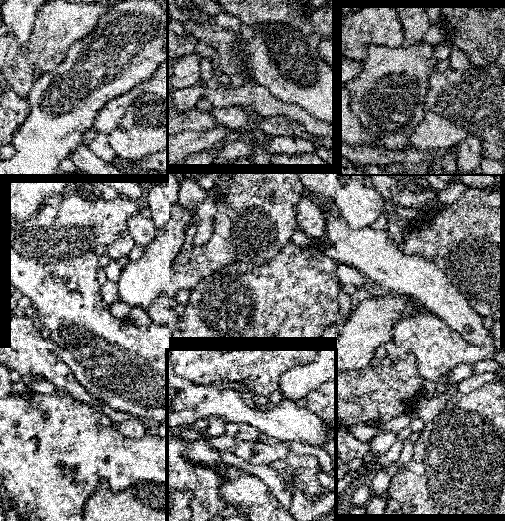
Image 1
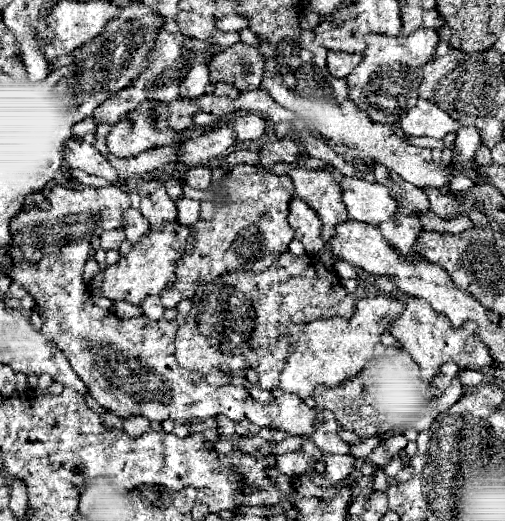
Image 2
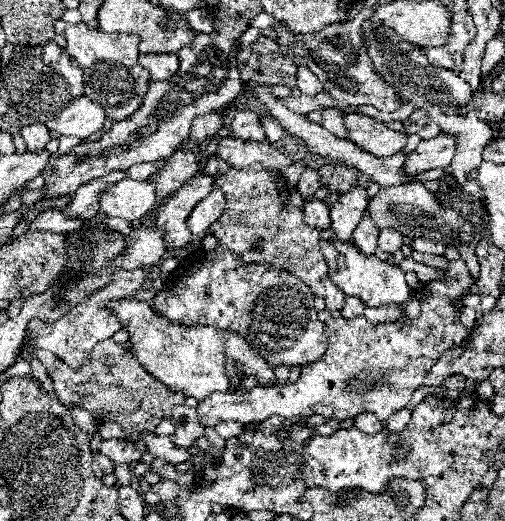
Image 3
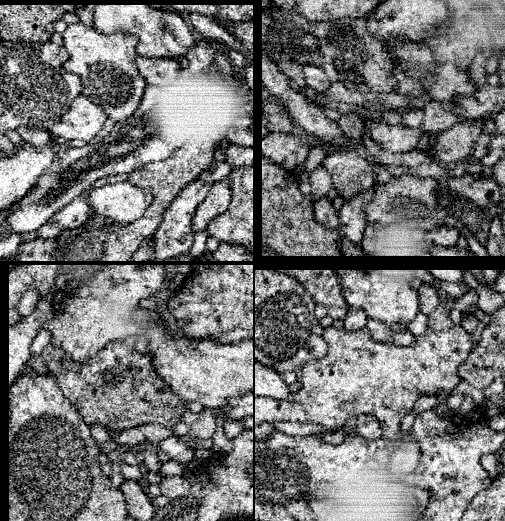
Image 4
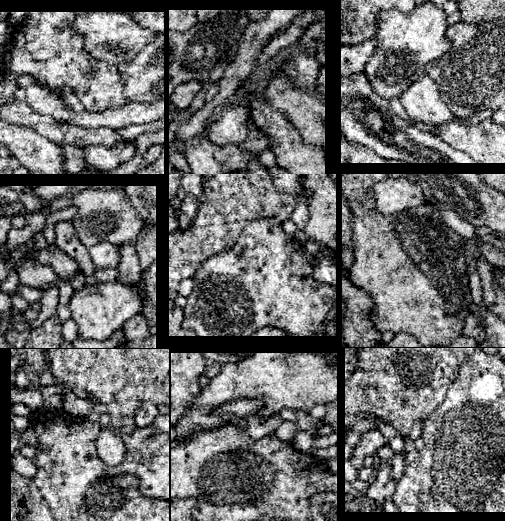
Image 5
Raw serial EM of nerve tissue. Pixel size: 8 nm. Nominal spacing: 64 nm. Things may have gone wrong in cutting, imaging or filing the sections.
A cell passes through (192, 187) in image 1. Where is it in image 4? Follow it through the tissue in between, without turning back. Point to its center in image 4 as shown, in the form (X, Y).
(323, 210)

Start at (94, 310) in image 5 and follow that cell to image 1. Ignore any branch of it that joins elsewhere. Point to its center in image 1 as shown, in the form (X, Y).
(163, 268)

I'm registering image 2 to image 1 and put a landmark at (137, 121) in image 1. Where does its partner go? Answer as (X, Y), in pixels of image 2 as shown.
(140, 121)

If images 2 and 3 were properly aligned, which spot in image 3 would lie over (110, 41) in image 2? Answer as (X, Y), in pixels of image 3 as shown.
(394, 41)

